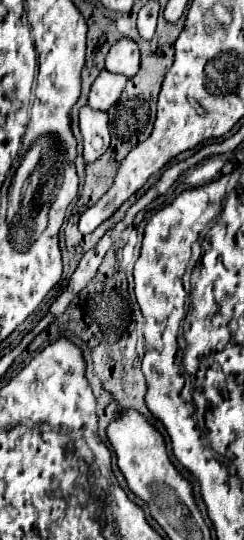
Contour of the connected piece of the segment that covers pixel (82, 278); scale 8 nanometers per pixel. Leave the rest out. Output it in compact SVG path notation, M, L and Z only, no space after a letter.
M100 246L92 248L90 252L86 252L86 254L82 256L78 268L74 270L74 274L72 274L72 278L70 278L70 284L68 284L68 290L70 290L74 296L90 284L90 280L94 278L96 270L98 270L98 266L100 266L100 262L102 262L102 254L98 252L98 248L100 248Z

